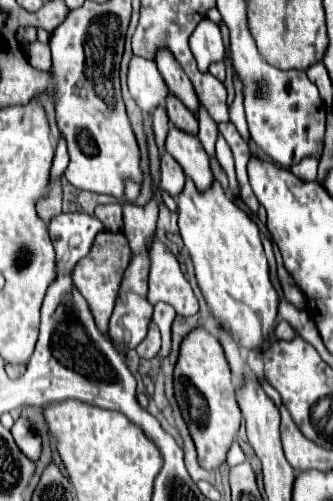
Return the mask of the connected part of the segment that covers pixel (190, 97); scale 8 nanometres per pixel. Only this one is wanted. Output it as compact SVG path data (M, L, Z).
M159 49L155 55L155 63L157 63L157 69L159 69L161 77L165 79L169 91L173 95L177 95L193 113L197 113L197 107L199 107L197 93L193 89L193 83L187 77L187 73L181 69L181 65L177 65L179 61L175 61L173 53Z

